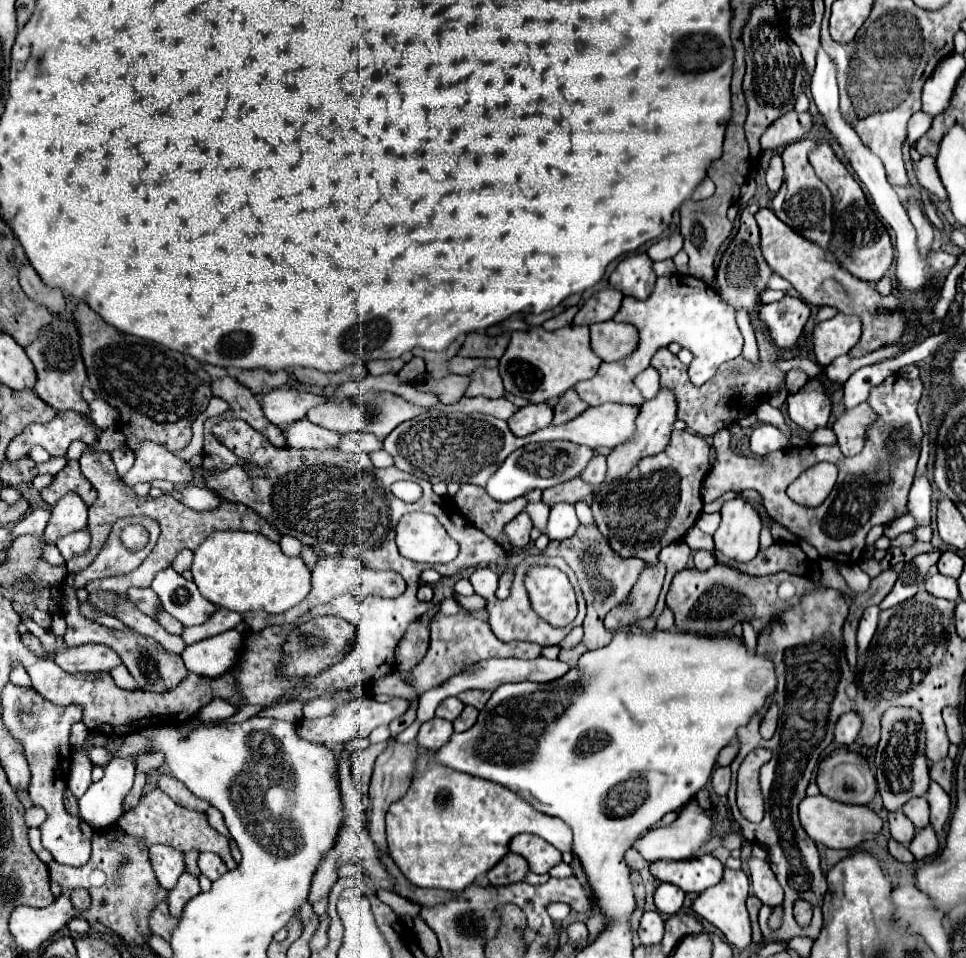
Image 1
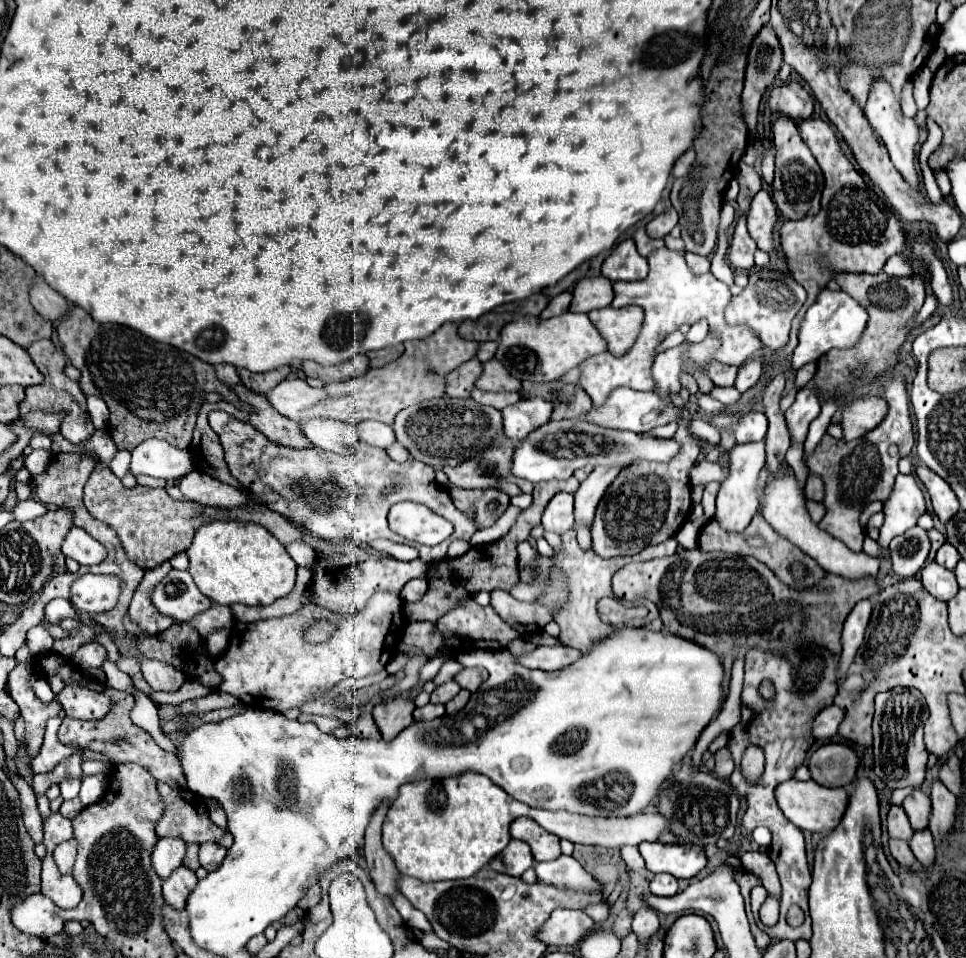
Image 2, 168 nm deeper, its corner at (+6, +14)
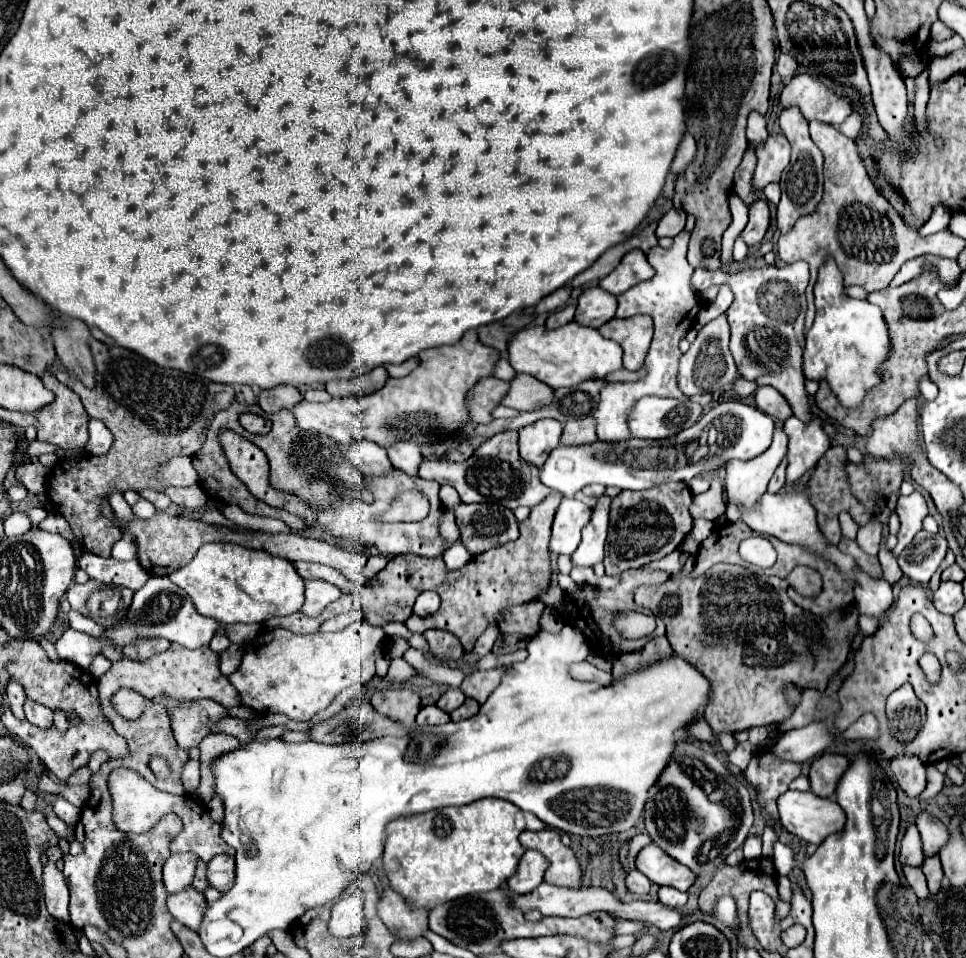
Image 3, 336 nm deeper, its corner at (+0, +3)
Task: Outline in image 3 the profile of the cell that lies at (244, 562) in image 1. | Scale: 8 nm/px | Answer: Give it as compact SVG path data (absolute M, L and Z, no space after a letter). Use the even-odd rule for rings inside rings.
M228 542L204 544L196 552L192 562L188 562L184 568L170 574L170 580L188 592L188 596L192 598L200 614L216 618L220 620L220 624L264 622L272 616L288 616L292 612L298 612L304 604L304 580L296 572L290 560L274 556L264 550L252 550L252 548L244 548L238 544L228 544Z

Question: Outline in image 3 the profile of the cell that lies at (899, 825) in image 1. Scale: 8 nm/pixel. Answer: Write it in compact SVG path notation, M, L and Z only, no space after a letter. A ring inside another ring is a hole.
M908 824L902 844L900 844L900 862L910 864L910 866L920 866L922 860L924 860L924 852L922 852L920 834L914 824Z

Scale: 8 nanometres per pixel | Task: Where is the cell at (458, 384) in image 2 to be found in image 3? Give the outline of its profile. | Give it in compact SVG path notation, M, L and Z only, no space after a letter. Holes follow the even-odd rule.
M494 376L478 380L478 384L466 396L466 408L470 420L476 424L488 424L492 420L490 410L500 404L506 390L508 390L508 382L498 380Z

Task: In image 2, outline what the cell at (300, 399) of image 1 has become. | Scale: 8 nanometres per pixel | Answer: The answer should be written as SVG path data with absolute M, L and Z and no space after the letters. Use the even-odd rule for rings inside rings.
M446 323L442 325L440 331L436 331L428 339L406 341L406 351L400 359L392 361L386 367L370 369L368 375L360 379L326 383L320 389L310 387L304 379L286 379L280 385L276 385L266 397L278 413L286 415L292 421L306 421L310 417L326 417L326 419L346 421L350 425L358 425L358 421L366 421L366 419L392 425L394 417L402 409L410 405L418 405L422 401L444 397L446 373L474 359L478 347L480 347L478 341L466 341L458 335L456 323ZM416 343L418 343L418 379L416 379L416 357L414 357Z

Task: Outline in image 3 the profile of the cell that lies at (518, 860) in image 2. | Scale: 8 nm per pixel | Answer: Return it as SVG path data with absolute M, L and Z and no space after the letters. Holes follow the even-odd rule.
M526 850L520 858L520 864L514 876L508 878L508 888L514 894L528 894L544 880L544 868L548 866L546 858L538 850Z

